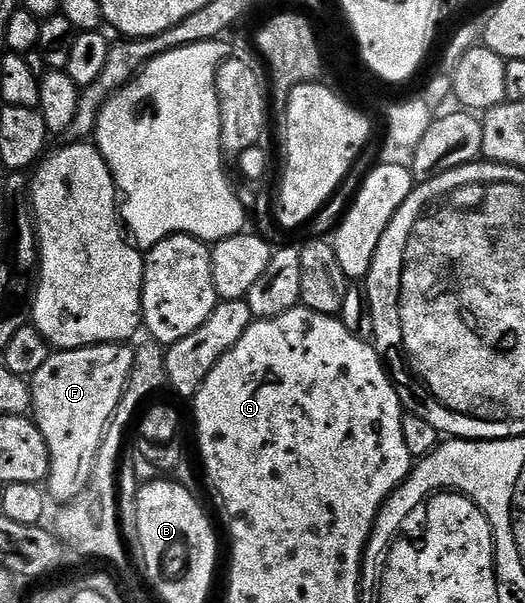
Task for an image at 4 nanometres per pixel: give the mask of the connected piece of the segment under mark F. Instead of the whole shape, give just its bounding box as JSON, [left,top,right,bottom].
[30,343,135,504]

